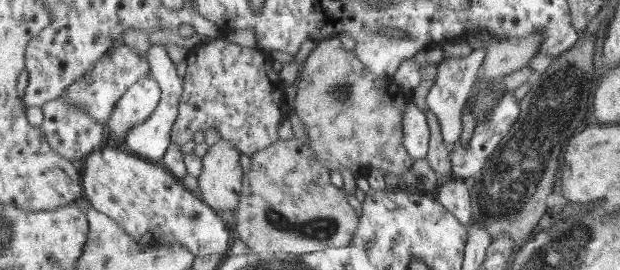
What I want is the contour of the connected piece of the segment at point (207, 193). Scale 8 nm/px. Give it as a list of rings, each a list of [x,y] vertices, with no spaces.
[[[221,138],[216,144],[209,147],[201,158],[203,170],[197,183],[202,200],[223,218],[225,214],[232,214],[237,210],[242,196],[244,173],[241,169],[241,163],[239,163],[241,154],[242,151],[231,140]]]

